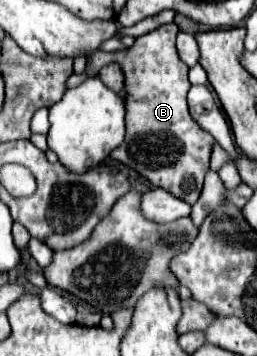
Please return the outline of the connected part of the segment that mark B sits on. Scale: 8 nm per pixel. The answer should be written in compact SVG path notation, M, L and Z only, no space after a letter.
M164 24L164 26L160 26L160 28L156 28L156 30L152 30L152 32L148 32L148 34L144 34L144 36L140 36L140 38L136 38L136 42L134 42L134 46L132 48L126 48L126 50L118 50L118 52L108 52L108 54L102 54L102 56L106 56L106 62L118 62L120 64L120 68L122 68L122 72L124 72L124 106L126 106L126 136L124 136L124 142L122 142L122 146L118 146L118 148L114 148L112 150L112 154L110 154L110 158L112 160L116 160L116 162L122 162L122 164L126 164L126 166L130 166L130 168L134 168L140 176L144 176L146 180L150 180L152 184L156 184L156 186L160 186L160 188L164 188L164 190L168 190L168 192L172 192L172 194L176 194L178 198L182 198L182 200L186 200L188 204L194 204L196 200L198 200L198 196L200 196L200 192L202 192L202 186L204 186L204 176L206 176L206 172L210 170L210 156L212 156L212 146L214 146L214 138L208 134L208 132L204 132L194 120L192 120L192 116L190 116L190 112L188 112L188 106L186 106L186 94L188 94L188 90L190 90L190 82L188 82L188 66L178 58L178 52L176 52L176 44L174 44L174 40L176 40L176 32L178 32L178 26L176 24Z

